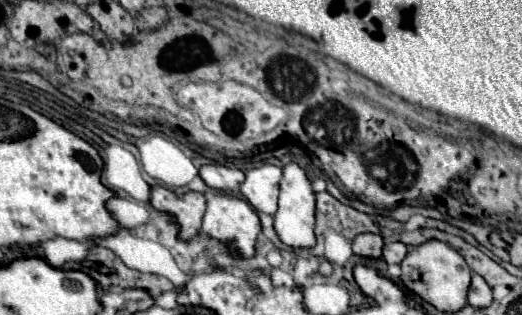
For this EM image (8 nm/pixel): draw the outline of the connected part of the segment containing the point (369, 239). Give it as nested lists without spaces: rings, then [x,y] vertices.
[[[359,234],[353,240],[353,252],[363,258],[381,258],[383,250],[383,238],[377,234]]]

